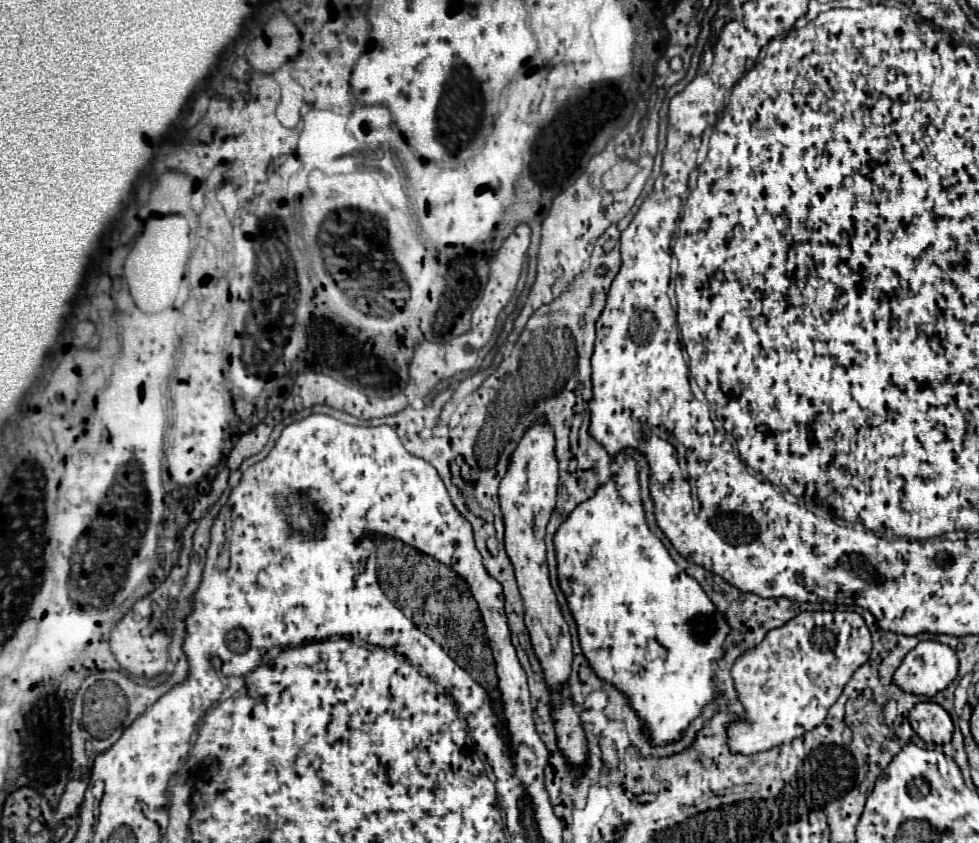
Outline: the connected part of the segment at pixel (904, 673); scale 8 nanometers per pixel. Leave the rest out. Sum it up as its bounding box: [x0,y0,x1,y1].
[894,640,958,696]

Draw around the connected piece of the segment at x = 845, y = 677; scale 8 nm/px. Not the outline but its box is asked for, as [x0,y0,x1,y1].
[730,612,870,752]

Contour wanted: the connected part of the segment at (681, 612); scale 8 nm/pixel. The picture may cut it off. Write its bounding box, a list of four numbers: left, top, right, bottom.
[554,456,730,746]

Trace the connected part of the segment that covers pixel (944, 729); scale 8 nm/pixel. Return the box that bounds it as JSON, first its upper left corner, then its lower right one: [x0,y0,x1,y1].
[908,702,954,744]

